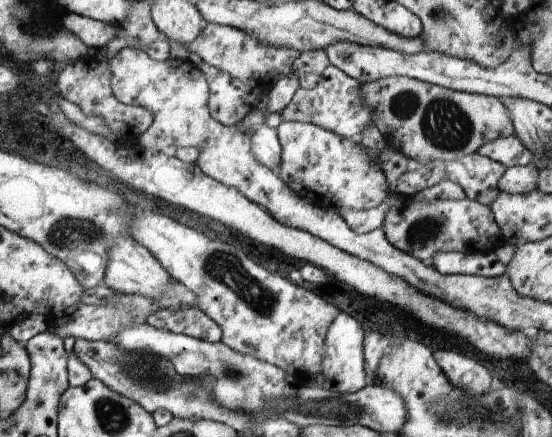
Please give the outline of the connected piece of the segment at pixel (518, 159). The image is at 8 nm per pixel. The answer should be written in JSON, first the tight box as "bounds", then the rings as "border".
{"bounds":[478,136,532,168],"border":[[[502,136],[494,141],[484,144],[478,151],[479,154],[489,157],[506,168],[525,166],[531,163],[532,155],[529,149],[514,136]]]}

